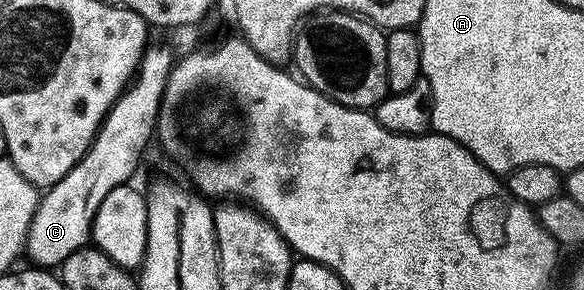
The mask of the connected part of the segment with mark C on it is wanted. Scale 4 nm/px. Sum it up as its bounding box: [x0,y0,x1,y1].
[24,45,176,267]

